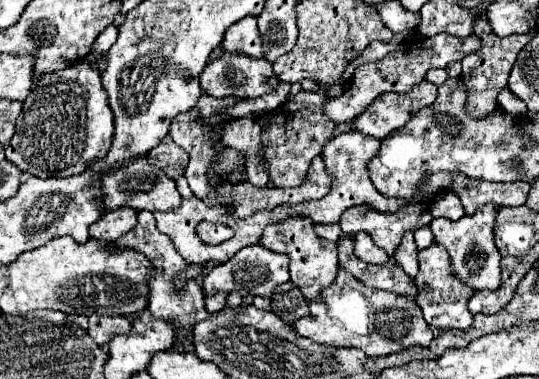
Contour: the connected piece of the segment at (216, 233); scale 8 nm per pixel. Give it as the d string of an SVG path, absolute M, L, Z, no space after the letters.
M206 221L200 223L196 227L196 231L198 231L198 237L210 245L218 245L218 243L222 243L234 235L234 231L230 231L230 227L226 227L224 223L218 225L218 223L206 223Z

